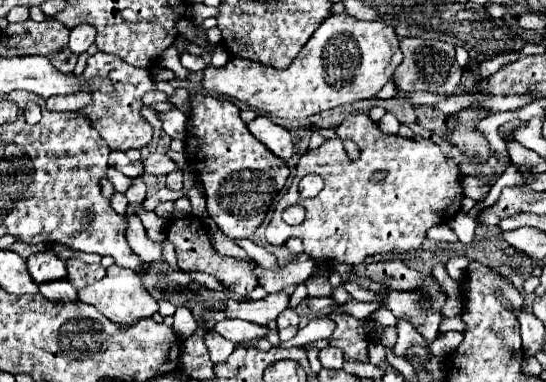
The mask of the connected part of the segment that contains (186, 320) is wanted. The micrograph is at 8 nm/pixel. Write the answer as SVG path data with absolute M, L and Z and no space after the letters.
M179 305L173 317L175 317L173 329L175 329L175 333L177 333L179 337L183 337L183 339L185 339L185 337L189 337L189 335L191 335L191 331L195 331L195 317L193 317L193 313L191 313L191 309L189 309L189 307Z

